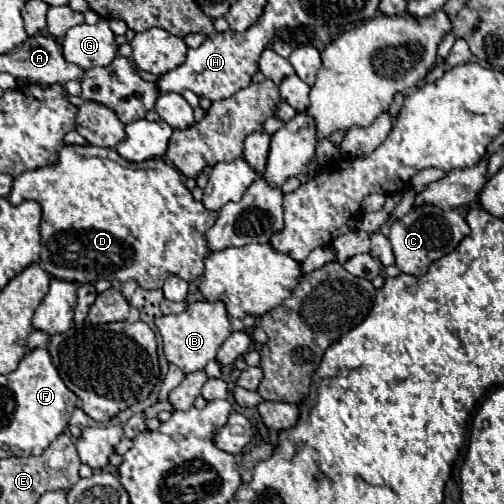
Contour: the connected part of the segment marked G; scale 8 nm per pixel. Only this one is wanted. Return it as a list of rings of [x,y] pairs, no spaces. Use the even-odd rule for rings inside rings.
[[[99,19],[97,25],[77,25],[71,27],[63,39],[63,55],[69,63],[81,69],[109,65],[117,55],[119,45],[109,29],[107,19]]]

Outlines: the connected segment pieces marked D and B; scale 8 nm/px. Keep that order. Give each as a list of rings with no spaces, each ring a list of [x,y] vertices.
[[[67,145],[61,149],[59,153],[59,163],[57,165],[49,165],[49,167],[41,167],[35,171],[27,171],[23,175],[19,175],[13,181],[13,189],[9,195],[9,201],[15,205],[17,199],[33,199],[43,207],[43,219],[41,219],[41,267],[55,279],[63,279],[63,281],[75,281],[75,283],[95,283],[97,279],[105,279],[105,281],[129,281],[135,279],[143,289],[161,289],[165,279],[171,275],[177,275],[181,279],[185,279],[187,283],[199,279],[203,275],[203,259],[211,253],[205,233],[207,229],[211,229],[219,217],[217,211],[209,211],[203,207],[201,201],[195,201],[191,191],[183,185],[181,181],[181,173],[167,161],[163,159],[149,159],[143,163],[129,163],[125,161],[117,151],[113,149],[101,149],[101,147],[93,147],[93,145]]]
[[[223,301],[187,303],[183,313],[163,315],[155,321],[155,325],[163,337],[163,349],[165,349],[167,361],[179,365],[183,373],[205,369],[205,365],[215,359],[221,343],[231,335],[231,321],[229,321]]]

